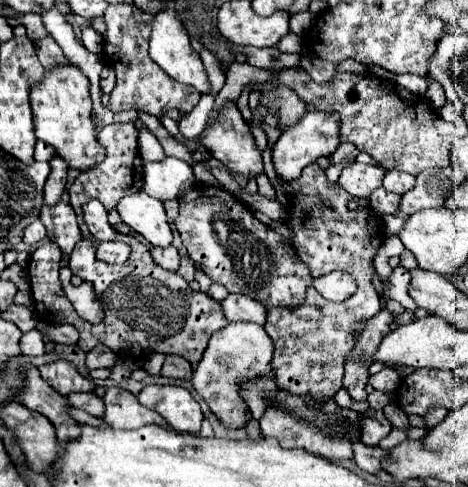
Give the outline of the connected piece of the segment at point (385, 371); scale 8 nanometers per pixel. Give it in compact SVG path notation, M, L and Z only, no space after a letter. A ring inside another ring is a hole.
M384 366L378 374L370 376L370 384L374 386L374 390L384 390L384 392L392 392L398 388L400 384L400 376L394 368L390 366Z

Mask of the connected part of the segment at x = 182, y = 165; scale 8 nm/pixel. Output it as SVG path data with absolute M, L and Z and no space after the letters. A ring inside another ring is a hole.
M178 158L144 162L144 192L160 202L178 200L196 186L192 166Z

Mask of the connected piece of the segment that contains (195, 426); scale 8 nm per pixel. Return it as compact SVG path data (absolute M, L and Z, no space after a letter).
M146 386L138 394L138 402L150 410L156 410L174 430L198 434L202 426L200 404L186 388L180 386Z

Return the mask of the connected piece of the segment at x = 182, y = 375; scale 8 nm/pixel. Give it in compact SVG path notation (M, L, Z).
M168 354L162 366L162 376L166 378L180 378L180 380L190 380L192 378L192 368L190 362L180 358L180 356L172 356Z

